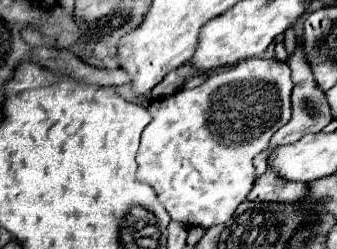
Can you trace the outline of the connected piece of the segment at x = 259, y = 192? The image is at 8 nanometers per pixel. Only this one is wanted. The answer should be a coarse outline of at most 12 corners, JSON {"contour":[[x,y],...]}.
{"contour":[[273,168],[255,180],[247,200],[301,204],[307,184],[281,180]]}

